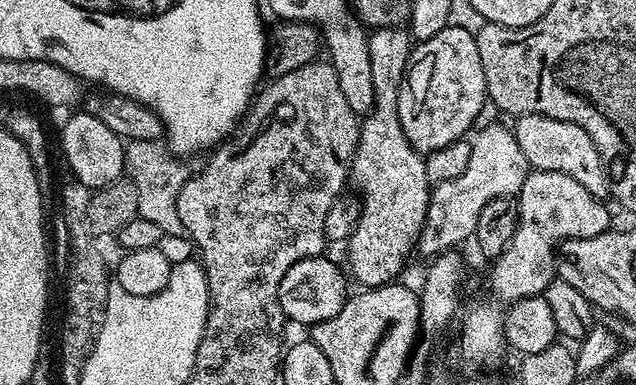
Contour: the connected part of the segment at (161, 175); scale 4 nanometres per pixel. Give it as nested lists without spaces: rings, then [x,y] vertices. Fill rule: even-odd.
[[[163,140],[136,141],[125,144],[125,176],[136,188],[138,216],[160,227],[167,236],[183,234],[182,222],[176,213],[176,198],[190,179],[192,167],[185,158],[176,156]]]

